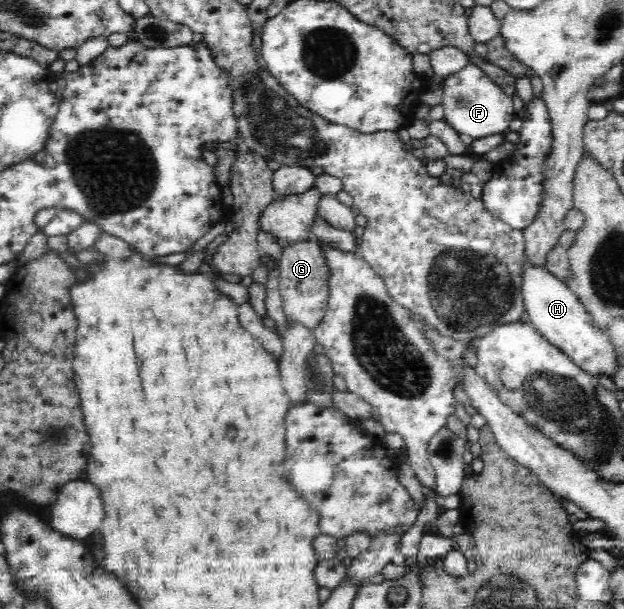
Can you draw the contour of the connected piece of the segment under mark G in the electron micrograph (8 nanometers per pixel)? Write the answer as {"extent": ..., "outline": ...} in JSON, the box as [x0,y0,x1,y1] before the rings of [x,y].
{"extent":[279,240,331,332],"outline":[[[298,240],[298,244],[284,248],[280,258],[279,292],[282,296],[282,307],[284,307],[284,315],[286,315],[288,325],[298,323],[313,332],[322,322],[329,300],[330,278],[331,272],[327,268],[326,257],[323,256],[316,240]]]}

